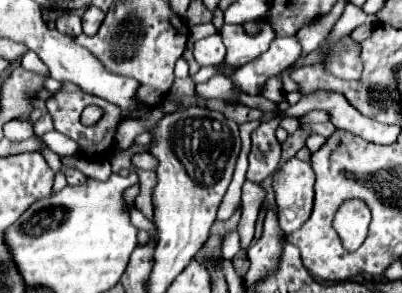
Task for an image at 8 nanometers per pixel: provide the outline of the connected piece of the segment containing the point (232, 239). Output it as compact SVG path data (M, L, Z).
M237 231L231 232L226 236L222 245L222 257L232 261L240 250L240 237Z

